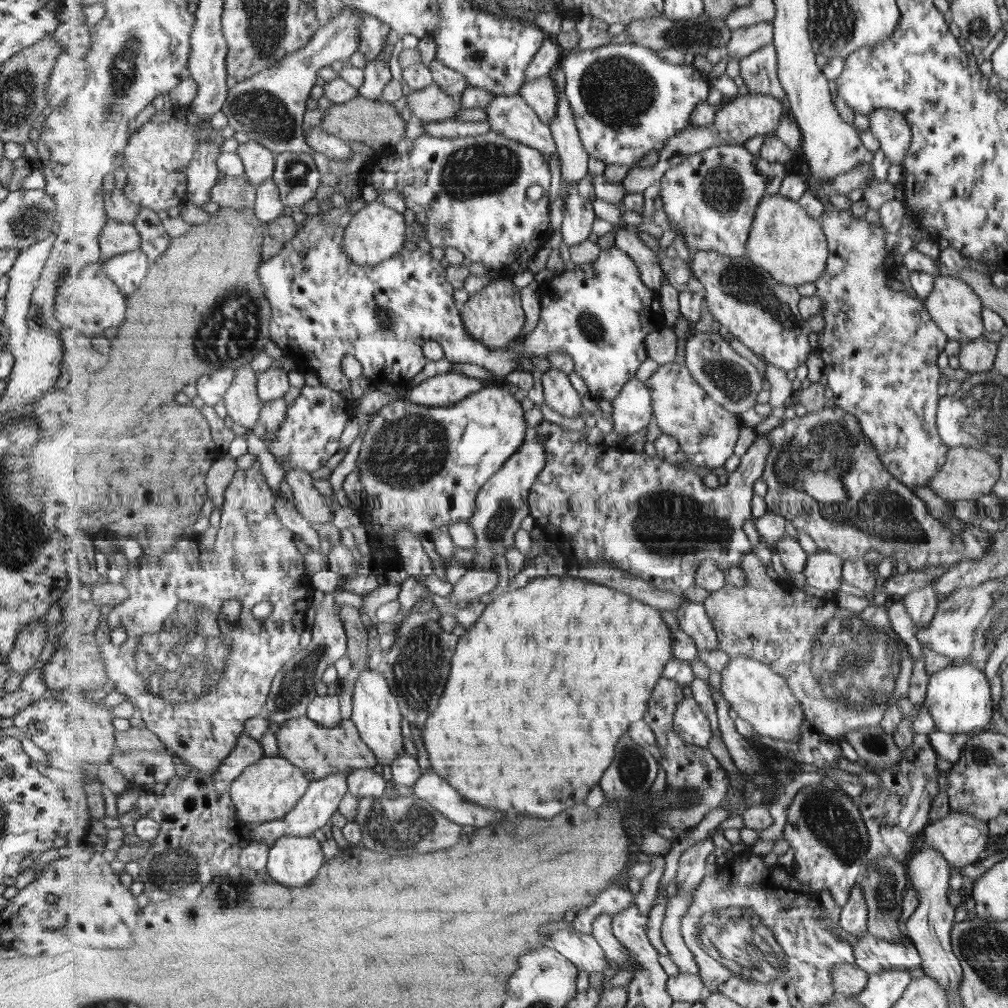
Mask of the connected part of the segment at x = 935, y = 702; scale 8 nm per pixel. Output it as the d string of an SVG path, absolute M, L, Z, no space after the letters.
M953 660L945 668L928 676L922 716L929 713L934 724L934 730L945 734L970 734L982 730L990 723L992 715L992 700L989 685L983 672L975 670L965 661Z

